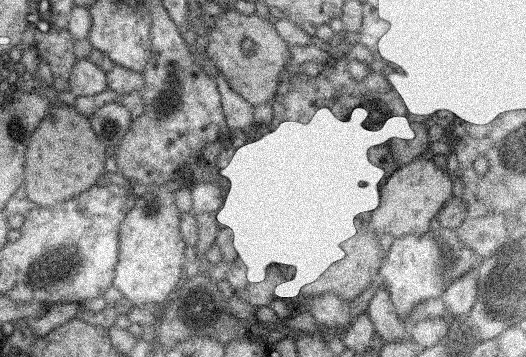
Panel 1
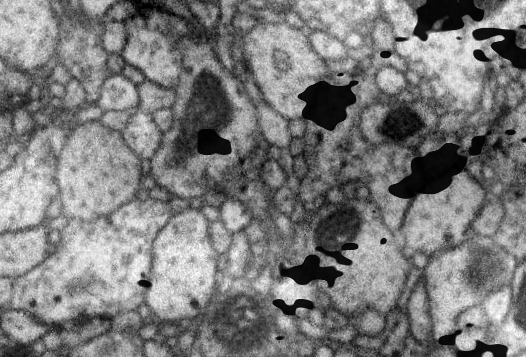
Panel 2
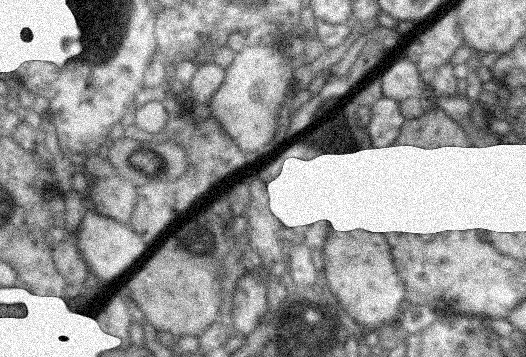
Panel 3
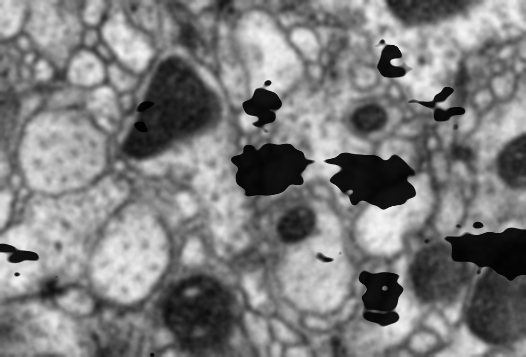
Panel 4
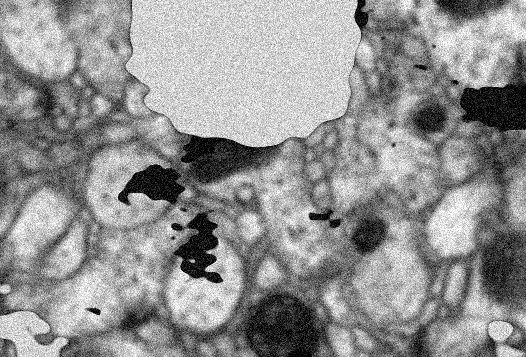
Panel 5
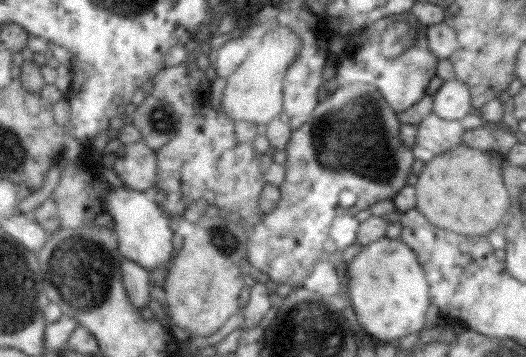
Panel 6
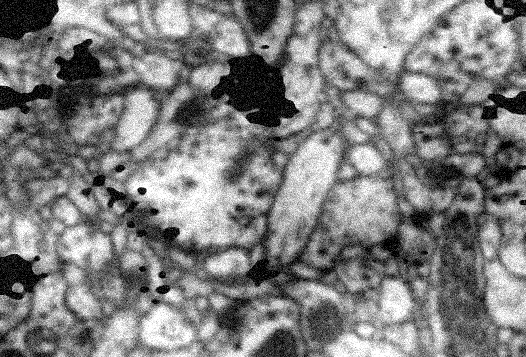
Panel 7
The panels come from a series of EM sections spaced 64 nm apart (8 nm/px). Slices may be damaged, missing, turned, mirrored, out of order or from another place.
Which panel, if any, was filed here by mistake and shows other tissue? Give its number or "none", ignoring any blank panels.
7

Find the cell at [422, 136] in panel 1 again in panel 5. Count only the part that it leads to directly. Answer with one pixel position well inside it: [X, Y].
[461, 160]

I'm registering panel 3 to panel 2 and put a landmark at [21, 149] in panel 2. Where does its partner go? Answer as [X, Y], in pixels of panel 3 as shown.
[501, 128]

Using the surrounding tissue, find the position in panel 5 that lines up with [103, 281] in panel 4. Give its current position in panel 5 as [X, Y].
[182, 309]

